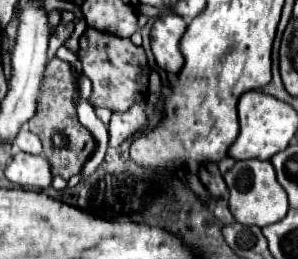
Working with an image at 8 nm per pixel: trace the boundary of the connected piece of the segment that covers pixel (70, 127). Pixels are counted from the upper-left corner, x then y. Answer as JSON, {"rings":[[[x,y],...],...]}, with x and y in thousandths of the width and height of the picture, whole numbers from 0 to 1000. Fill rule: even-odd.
{"rings":[[[181,220],[154,259],[154,305],[148,305],[141,367],[128,382],[128,429],[114,459],[101,459],[94,475],[101,506],[141,537],[148,598],[174,637],[174,676],[201,676],[208,691],[235,691],[242,676],[262,676],[275,637],[302,614],[302,598],[322,575],[322,544],[309,514],[255,452],[248,351],[255,328],[248,328],[235,243]]]}

